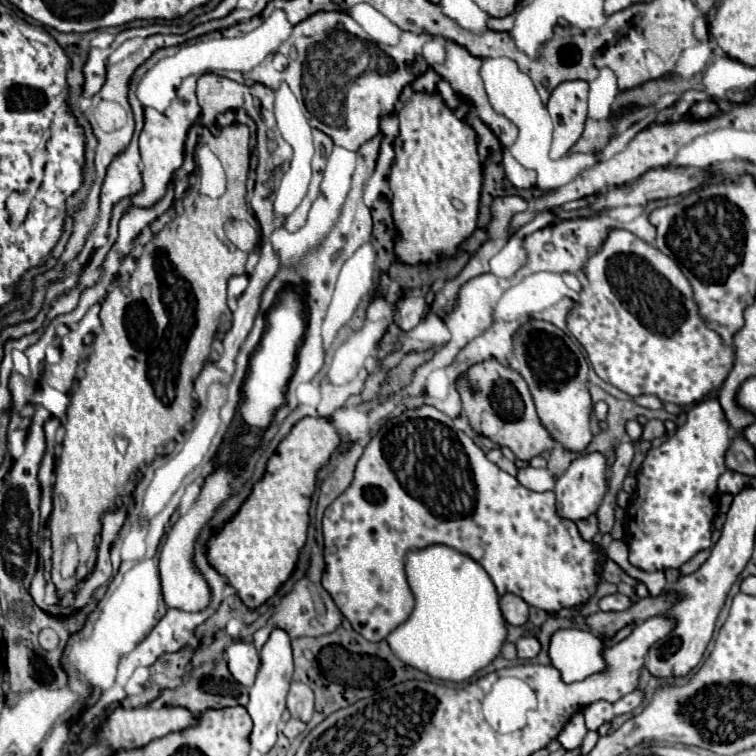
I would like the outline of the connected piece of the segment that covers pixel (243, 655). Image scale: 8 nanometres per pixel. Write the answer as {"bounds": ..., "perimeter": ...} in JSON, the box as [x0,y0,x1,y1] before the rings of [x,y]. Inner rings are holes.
{"bounds":[226,641,260,687],"perimeter":[[[234,641],[226,649],[226,661],[234,679],[250,687],[252,679],[256,679],[256,671],[260,669],[260,655],[256,647],[246,641]]]}

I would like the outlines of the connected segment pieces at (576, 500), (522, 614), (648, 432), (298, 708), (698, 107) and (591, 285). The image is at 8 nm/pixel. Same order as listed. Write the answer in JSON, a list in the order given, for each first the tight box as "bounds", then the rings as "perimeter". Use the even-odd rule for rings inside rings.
[{"bounds":[554,453,606,521],"perimeter":[[[586,453],[580,459],[572,461],[570,469],[562,477],[556,479],[556,485],[554,485],[556,513],[560,517],[580,521],[580,519],[588,519],[590,515],[596,513],[596,509],[604,497],[604,491],[606,491],[604,467],[606,467],[606,459],[602,453]]]},{"bounds":[500,593,528,627],"perimeter":[[[512,593],[500,597],[500,611],[502,611],[506,623],[510,623],[514,627],[520,627],[528,621],[528,605],[524,603],[524,599],[520,599]]]},{"bounds":[642,419,664,441],"perimeter":[[[652,419],[652,421],[648,421],[646,425],[644,425],[644,433],[642,433],[642,439],[648,439],[648,441],[652,441],[652,439],[656,439],[656,437],[660,437],[660,435],[664,435],[664,423],[662,421],[658,421],[658,419]]]},{"bounds":[288,681,314,723],"perimeter":[[[294,681],[290,685],[288,693],[288,711],[294,719],[300,719],[302,723],[308,723],[314,713],[314,693],[308,685]]]},{"bounds":[690,99,718,119],"perimeter":[[[712,99],[702,101],[702,103],[696,103],[696,105],[690,109],[690,115],[696,117],[696,119],[706,119],[706,117],[710,117],[710,115],[714,115],[714,113],[718,113],[718,105],[716,105]]]},{"bounds":[568,229,734,407],"perimeter":[[[612,229],[602,249],[586,261],[584,275],[588,285],[568,315],[568,329],[586,349],[588,361],[600,379],[630,397],[656,395],[664,403],[676,403],[680,407],[694,405],[722,387],[734,365],[734,349],[708,327],[696,307],[692,285],[672,259],[634,233]]]}]

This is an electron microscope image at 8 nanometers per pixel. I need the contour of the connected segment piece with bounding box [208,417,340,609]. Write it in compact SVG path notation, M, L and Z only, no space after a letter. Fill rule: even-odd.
M304 417L302 421L298 421L294 429L288 433L288 437L278 445L276 455L272 455L272 459L268 461L266 475L262 477L262 481L254 485L254 491L248 497L248 501L242 505L240 513L230 523L226 523L226 527L220 533L210 537L210 549L208 549L210 563L238 591L238 597L246 607L256 609L264 605L268 599L272 599L278 593L278 589L294 573L300 549L306 543L308 521L310 521L308 515L310 497L316 489L316 475L322 467L328 465L330 455L336 451L338 445L340 445L338 429L328 417Z

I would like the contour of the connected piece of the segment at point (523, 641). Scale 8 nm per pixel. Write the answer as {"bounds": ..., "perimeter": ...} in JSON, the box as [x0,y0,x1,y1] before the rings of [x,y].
{"bounds":[516,637,540,659],"perimeter":[[[520,637],[516,641],[516,651],[518,651],[520,659],[532,659],[538,655],[540,643],[536,641],[536,637]]]}

